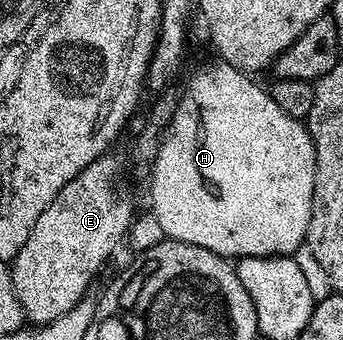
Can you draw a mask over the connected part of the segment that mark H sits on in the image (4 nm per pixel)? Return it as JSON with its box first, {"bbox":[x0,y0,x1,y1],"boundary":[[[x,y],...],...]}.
{"bbox":[150,62,316,258],"boundary":[[[223,62],[204,64],[188,80],[184,93],[179,93],[176,109],[168,129],[164,132],[162,146],[158,146],[158,158],[154,158],[154,166],[150,173],[152,180],[152,212],[156,215],[156,224],[163,235],[170,240],[190,242],[194,246],[202,246],[214,254],[225,258],[241,256],[292,256],[296,249],[305,243],[310,214],[312,213],[312,195],[314,194],[314,174],[316,173],[316,155],[314,142],[310,138],[307,127],[301,121],[290,118],[278,102],[264,89],[255,84],[253,77],[247,72],[240,72],[234,66]]]}

